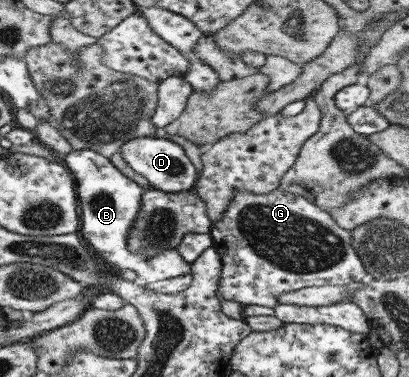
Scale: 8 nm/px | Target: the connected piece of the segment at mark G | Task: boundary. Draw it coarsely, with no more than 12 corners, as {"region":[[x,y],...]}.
{"region":[[237,190],[209,233],[218,296],[369,278],[351,231],[310,199]]}

